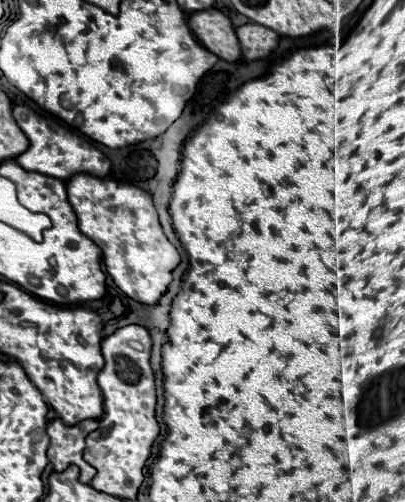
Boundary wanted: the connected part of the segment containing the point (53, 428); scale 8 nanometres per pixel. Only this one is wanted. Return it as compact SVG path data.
M53 419L47 425L47 435L51 439L47 457L53 465L55 471L65 471L69 465L77 465L81 469L81 483L91 483L95 477L95 467L91 467L83 459L83 449L85 449L85 437L97 427L95 419L81 421L73 427L65 425L61 419Z

